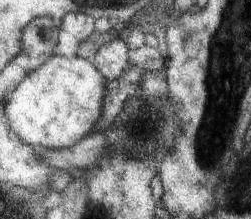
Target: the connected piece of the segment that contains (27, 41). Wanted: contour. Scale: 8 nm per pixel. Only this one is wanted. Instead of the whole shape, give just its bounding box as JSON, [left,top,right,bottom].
[21,17,58,58]

